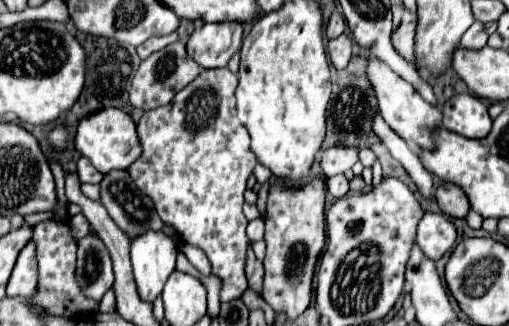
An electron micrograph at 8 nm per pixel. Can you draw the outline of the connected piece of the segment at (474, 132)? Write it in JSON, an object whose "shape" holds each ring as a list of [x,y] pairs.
{"shape":[[[470,93],[454,95],[444,103],[442,113],[444,113],[442,125],[448,131],[454,131],[470,139],[482,139],[490,133],[492,119],[488,115],[488,105],[476,95]]]}

